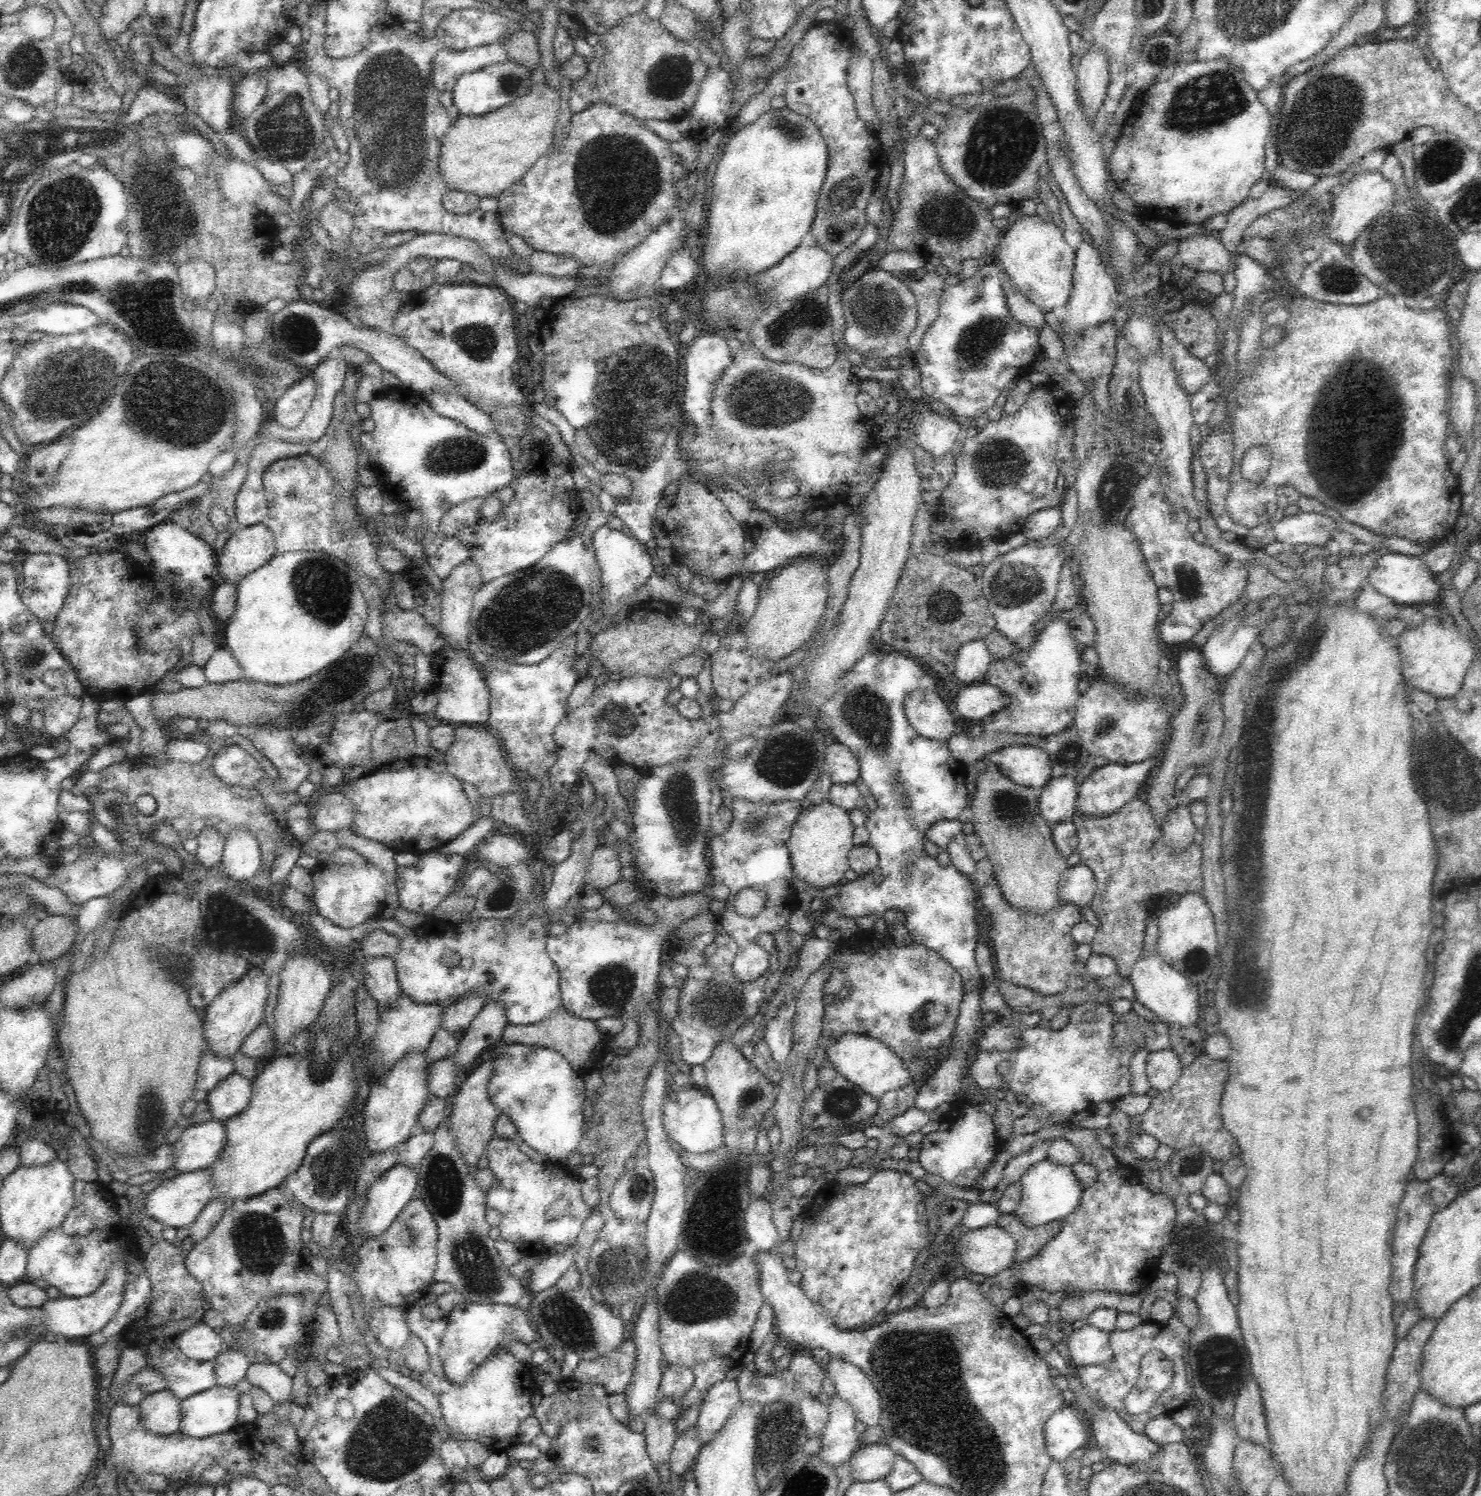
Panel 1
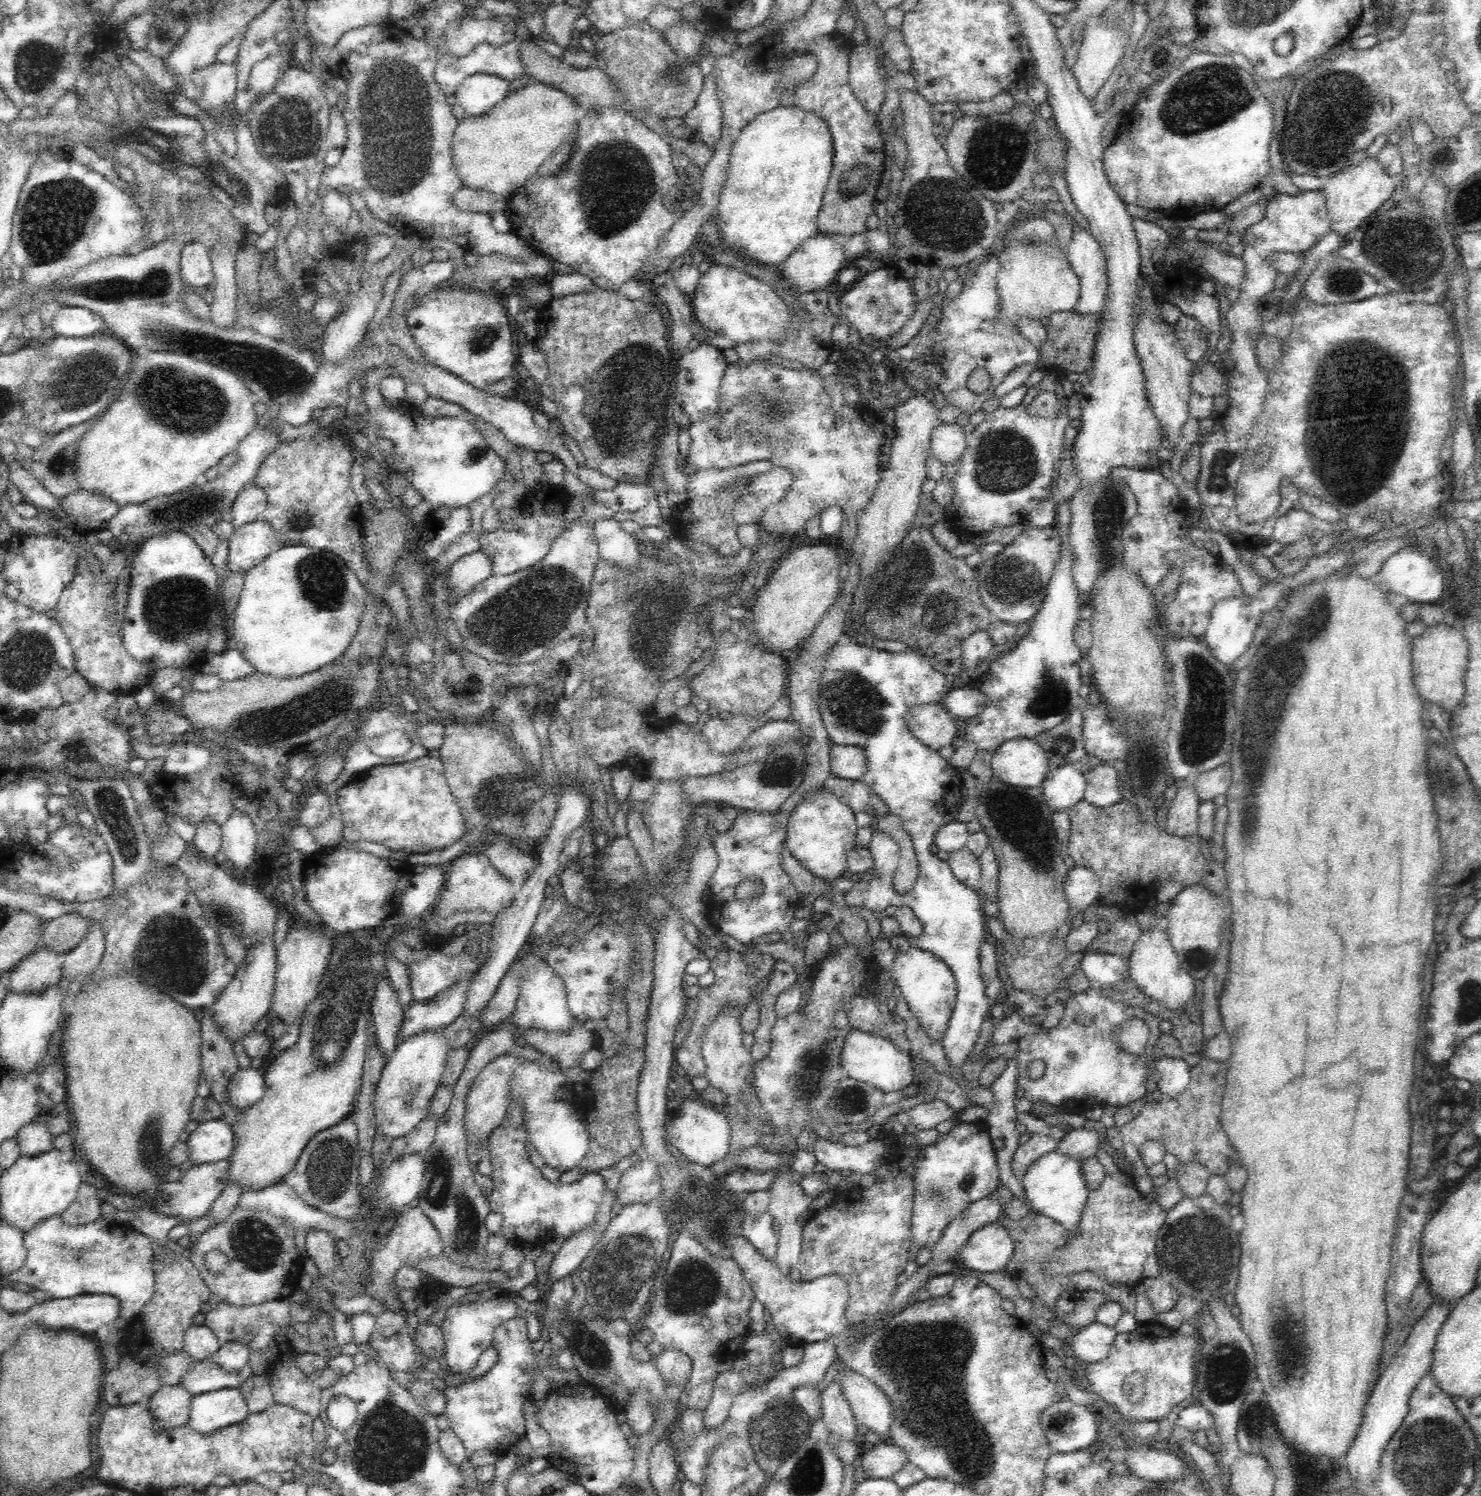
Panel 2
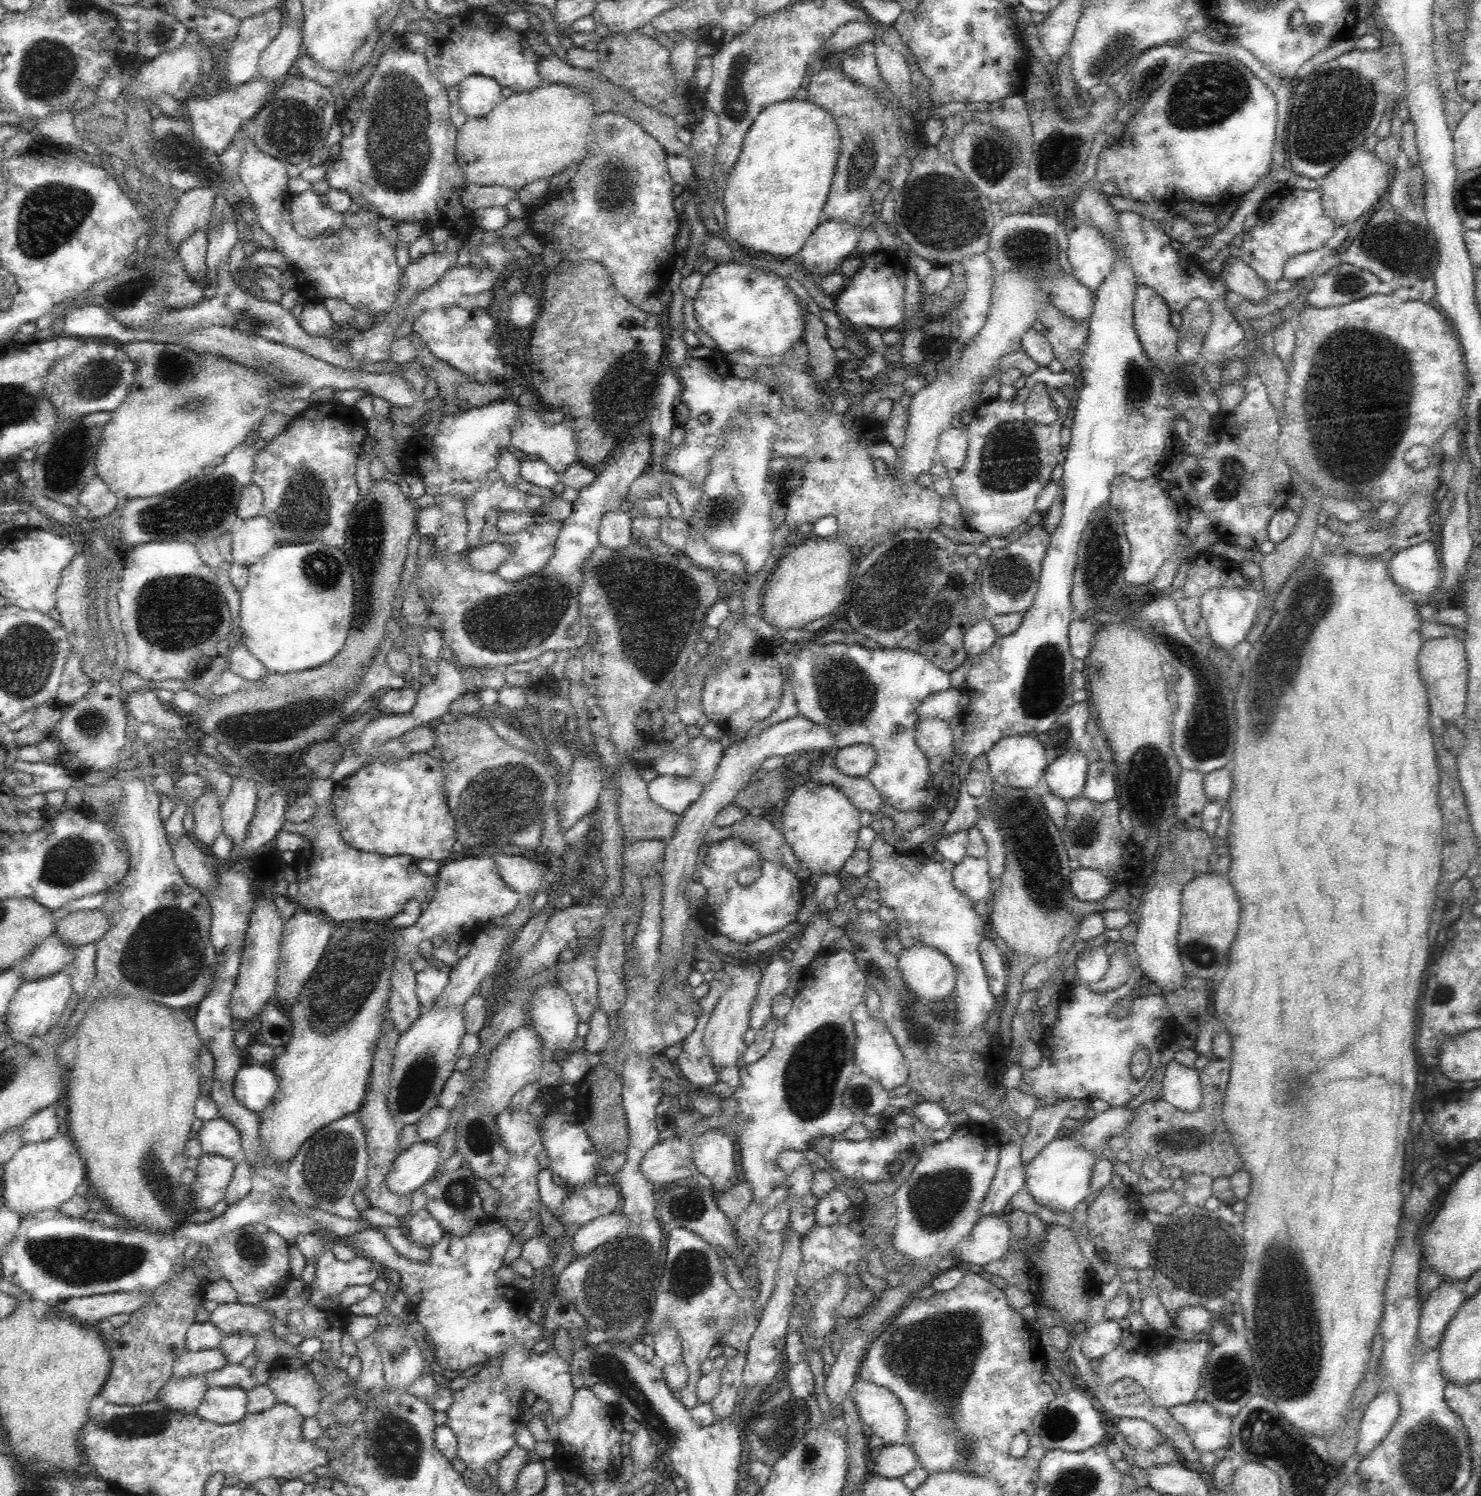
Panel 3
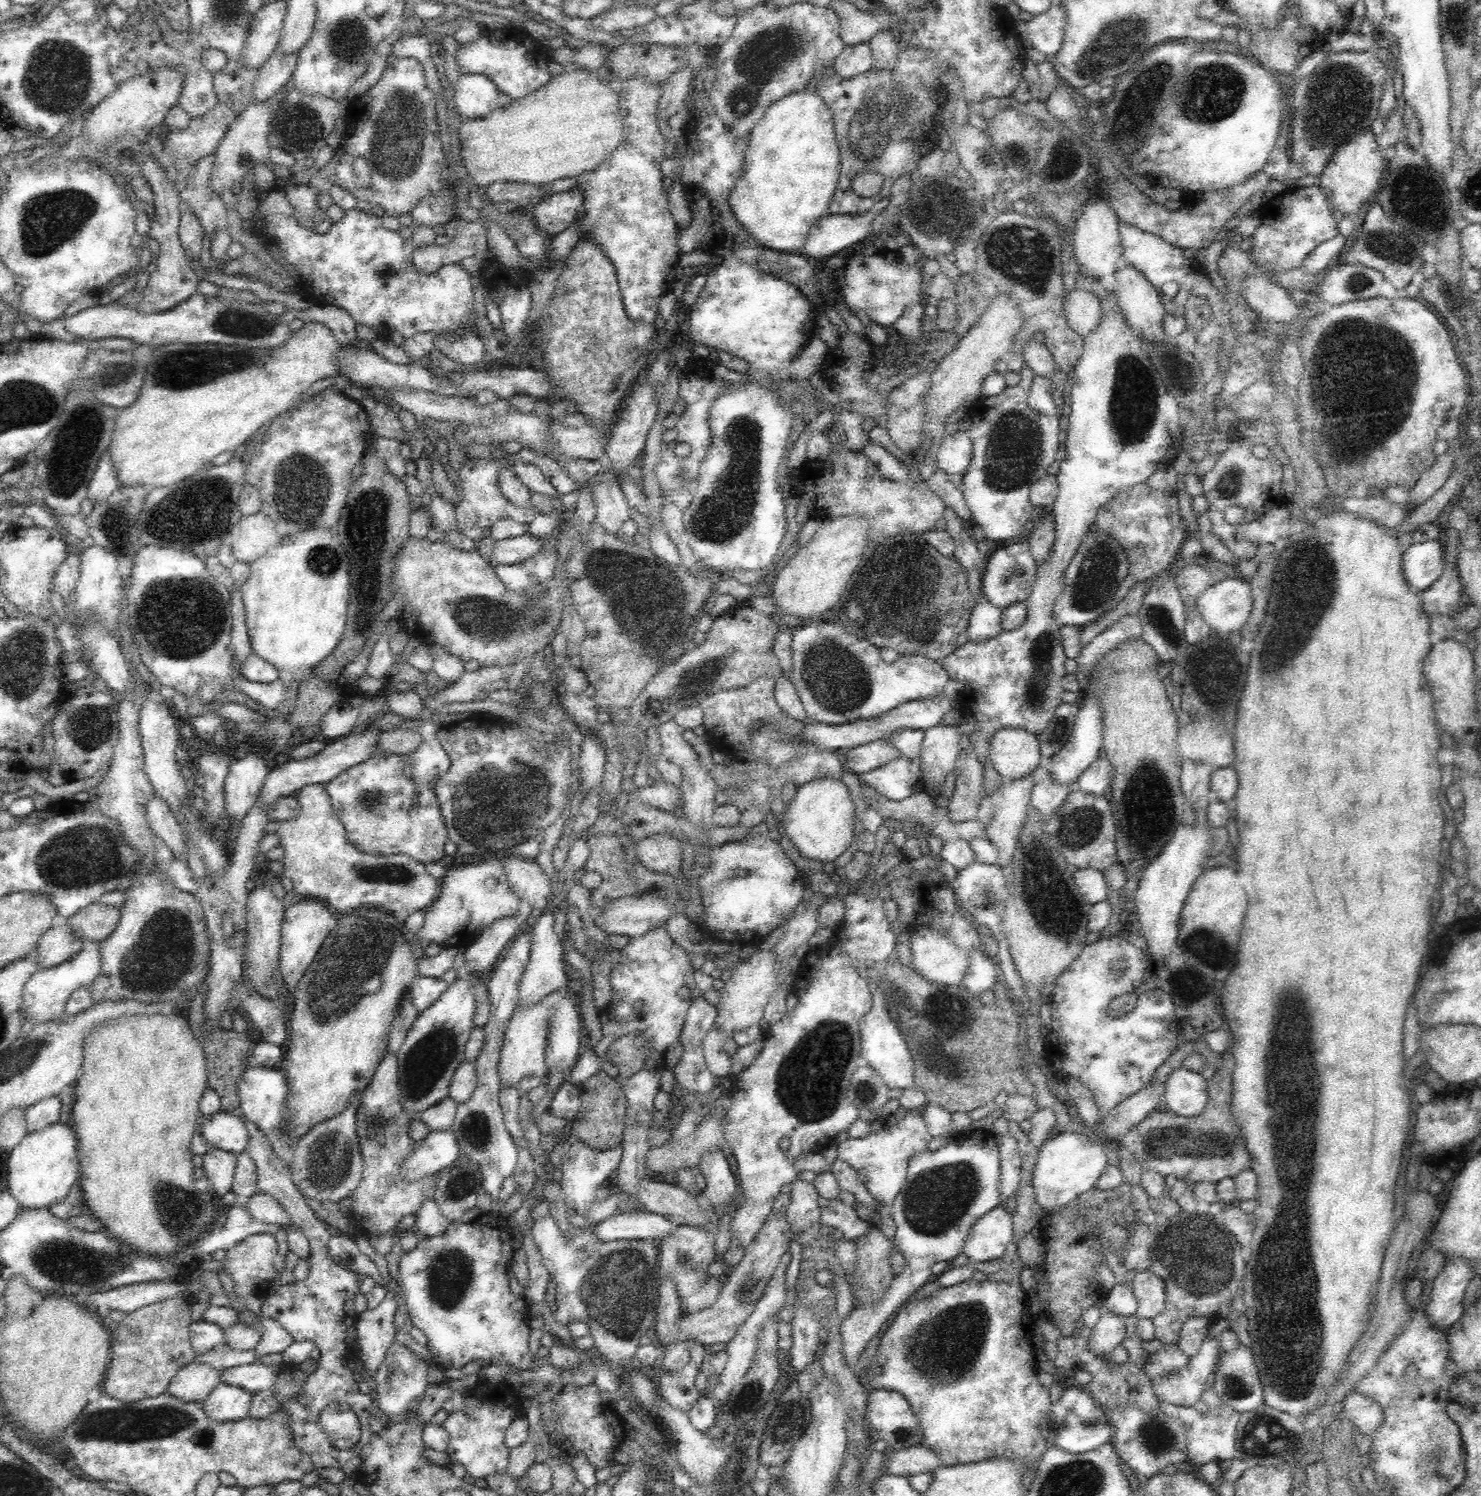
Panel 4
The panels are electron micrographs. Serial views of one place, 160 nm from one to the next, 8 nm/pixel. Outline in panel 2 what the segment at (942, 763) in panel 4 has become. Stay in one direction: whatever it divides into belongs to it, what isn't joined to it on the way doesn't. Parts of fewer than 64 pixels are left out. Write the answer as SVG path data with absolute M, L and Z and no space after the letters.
M939 702L910 706L905 723L910 733L932 750L950 745L958 736L953 716Z

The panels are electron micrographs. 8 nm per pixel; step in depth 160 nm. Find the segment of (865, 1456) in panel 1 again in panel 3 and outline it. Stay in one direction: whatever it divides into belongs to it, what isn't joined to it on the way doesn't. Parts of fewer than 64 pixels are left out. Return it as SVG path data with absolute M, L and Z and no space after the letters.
M884 1445L874 1460L874 1472L884 1478L902 1478L918 1465L916 1453L908 1445Z

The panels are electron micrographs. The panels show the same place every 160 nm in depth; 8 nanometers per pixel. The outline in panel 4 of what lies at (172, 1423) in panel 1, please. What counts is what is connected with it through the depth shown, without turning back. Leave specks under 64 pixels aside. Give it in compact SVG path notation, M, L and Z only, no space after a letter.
M192 1362L177 1370L166 1392L180 1401L200 1404L218 1384L222 1383L220 1374L222 1371L210 1364Z

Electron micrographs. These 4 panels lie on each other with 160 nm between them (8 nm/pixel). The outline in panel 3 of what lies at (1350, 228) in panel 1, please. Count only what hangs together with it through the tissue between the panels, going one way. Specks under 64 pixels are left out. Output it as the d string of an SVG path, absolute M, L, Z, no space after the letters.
M1356 148L1317 185L1321 193L1323 211L1337 227L1347 227L1389 192L1397 174L1394 164L1383 162L1366 148Z

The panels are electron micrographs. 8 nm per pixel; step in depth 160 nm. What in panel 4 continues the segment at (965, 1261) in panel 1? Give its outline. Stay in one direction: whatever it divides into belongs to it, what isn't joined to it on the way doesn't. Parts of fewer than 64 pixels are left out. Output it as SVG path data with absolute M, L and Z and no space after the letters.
M1001 1204L978 1218L974 1226L970 1227L962 1252L973 1264L996 1260L1002 1258L1012 1236L1012 1216Z

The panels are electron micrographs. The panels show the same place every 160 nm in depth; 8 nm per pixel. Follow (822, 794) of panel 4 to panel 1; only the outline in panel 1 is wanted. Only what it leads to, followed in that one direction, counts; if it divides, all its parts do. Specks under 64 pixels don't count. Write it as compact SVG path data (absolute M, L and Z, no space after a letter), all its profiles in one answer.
M830 799L805 808L792 825L787 842L790 851L793 874L810 887L825 889L840 885L840 880L849 869L849 852L853 843L854 825L849 811L835 805Z

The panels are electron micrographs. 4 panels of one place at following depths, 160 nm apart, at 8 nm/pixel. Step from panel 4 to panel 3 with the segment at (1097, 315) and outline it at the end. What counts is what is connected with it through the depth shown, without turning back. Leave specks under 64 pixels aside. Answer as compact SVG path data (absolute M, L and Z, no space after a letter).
M1014 268L995 276L992 286L992 300L984 326L979 333L962 350L958 366L950 373L938 372L938 376L913 394L908 410L908 424L904 444L897 451L898 463L891 470L900 483L911 483L917 480L922 472L929 472L937 462L938 438L944 430L951 427L950 421L971 403L977 402L979 393L976 386L990 374L998 358L1015 352L1021 346L1022 335L1032 327L1037 319L1037 308L1040 303L1050 301L1056 309L1074 320L1088 320L1092 314L1094 294L1070 272L1060 270L1052 274L1050 280L1037 280L1020 268Z

